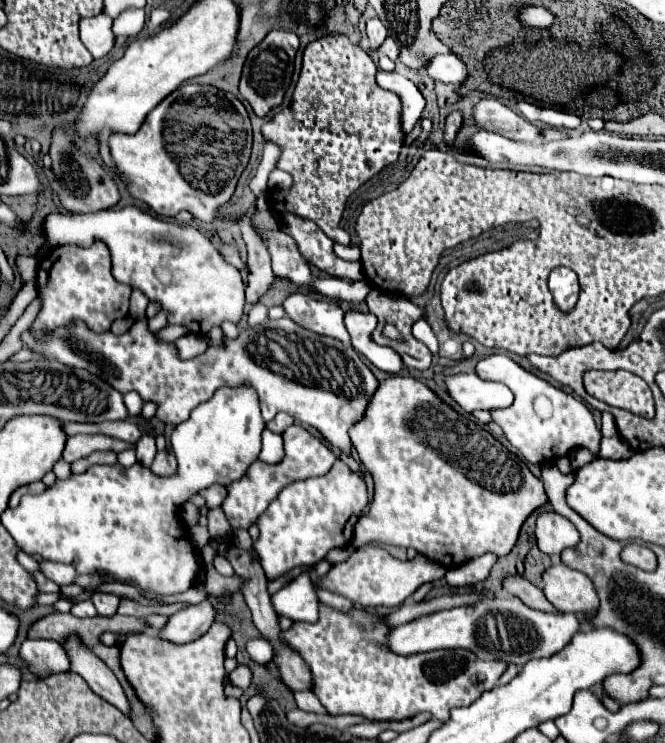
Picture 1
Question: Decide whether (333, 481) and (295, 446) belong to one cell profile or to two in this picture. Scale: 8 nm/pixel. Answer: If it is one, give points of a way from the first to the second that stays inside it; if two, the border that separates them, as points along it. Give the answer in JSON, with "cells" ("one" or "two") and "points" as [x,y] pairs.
{"cells":"two","points":[[273,500],[278,496],[282,488],[293,484],[296,480],[305,480],[306,478],[327,474],[334,465],[334,462],[339,460]]}

